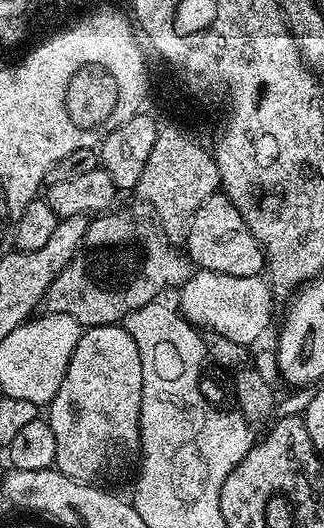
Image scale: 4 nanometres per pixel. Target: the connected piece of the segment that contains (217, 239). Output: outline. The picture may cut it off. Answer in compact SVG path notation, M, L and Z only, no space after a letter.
M217 191L209 199L205 199L198 211L195 212L195 216L190 218L189 225L191 225L191 230L187 233L185 253L200 270L209 273L237 275L238 277L258 277L264 272L263 249L249 231L245 219L239 214L237 207L229 200L226 193Z

